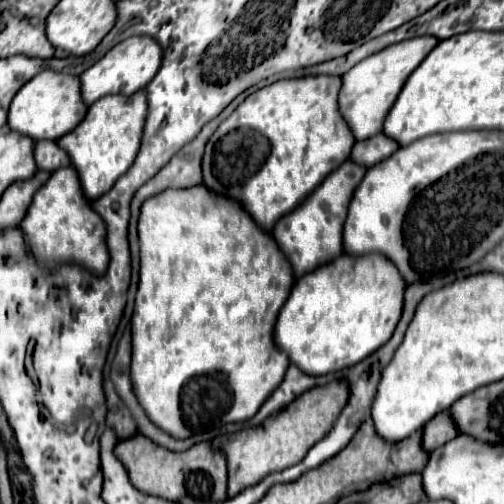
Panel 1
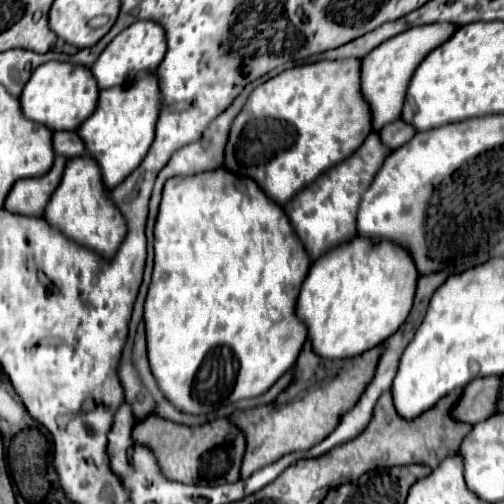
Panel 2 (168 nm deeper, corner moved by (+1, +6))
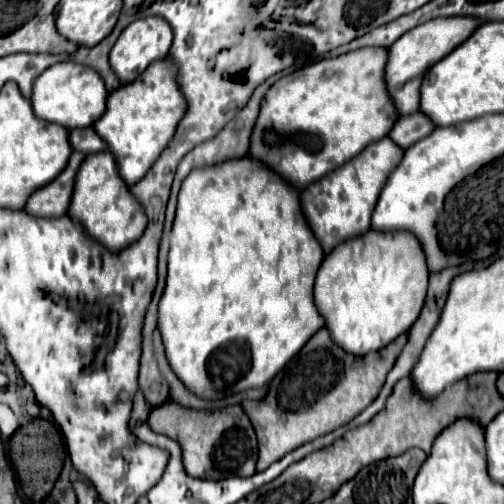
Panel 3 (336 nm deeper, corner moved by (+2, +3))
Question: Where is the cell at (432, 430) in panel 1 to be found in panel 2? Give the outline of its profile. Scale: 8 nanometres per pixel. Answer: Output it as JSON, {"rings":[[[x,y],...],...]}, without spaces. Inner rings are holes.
{"rings":[[[485,377],[471,381],[459,401],[451,407],[449,415],[457,423],[475,425],[477,421],[485,421],[493,415],[493,393],[497,393],[499,377]]]}

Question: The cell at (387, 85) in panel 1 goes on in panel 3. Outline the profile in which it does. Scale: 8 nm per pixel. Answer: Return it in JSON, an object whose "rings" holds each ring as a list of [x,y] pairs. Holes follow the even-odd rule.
{"rings":[[[446,16],[430,20],[428,24],[412,28],[412,32],[406,32],[392,44],[388,50],[388,66],[386,66],[386,86],[394,98],[394,104],[400,112],[400,116],[412,114],[420,110],[420,84],[430,66],[440,62],[444,56],[448,56],[456,46],[460,46],[464,40],[472,36],[472,32],[482,24],[476,16]]]}

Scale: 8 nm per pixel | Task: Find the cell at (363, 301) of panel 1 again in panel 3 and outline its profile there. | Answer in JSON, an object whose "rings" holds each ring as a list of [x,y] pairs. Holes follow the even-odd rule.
{"rings":[[[376,232],[346,240],[322,262],[314,302],[326,318],[326,328],[342,348],[368,354],[388,346],[418,320],[428,290],[426,254],[410,232]]]}

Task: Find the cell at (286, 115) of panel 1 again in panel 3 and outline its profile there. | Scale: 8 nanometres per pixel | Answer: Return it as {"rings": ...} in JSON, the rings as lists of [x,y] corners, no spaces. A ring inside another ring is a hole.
{"rings":[[[360,48],[338,58],[320,60],[306,68],[300,68],[284,78],[280,78],[268,92],[262,102],[262,110],[250,140],[250,156],[268,164],[276,170],[286,182],[296,188],[304,188],[320,176],[336,170],[352,156],[360,154],[368,144],[388,136],[396,124],[398,110],[394,100],[388,94],[384,82],[384,66],[388,62],[388,48]]]}

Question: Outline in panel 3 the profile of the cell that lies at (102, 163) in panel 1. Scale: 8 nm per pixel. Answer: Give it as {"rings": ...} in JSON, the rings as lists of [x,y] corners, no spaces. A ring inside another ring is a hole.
{"rings":[[[170,60],[152,62],[144,76],[120,86],[108,96],[108,108],[94,124],[94,130],[108,144],[108,150],[118,162],[120,176],[128,186],[134,186],[158,160],[162,150],[172,140],[176,126],[188,110],[188,102],[178,86],[178,66]]]}

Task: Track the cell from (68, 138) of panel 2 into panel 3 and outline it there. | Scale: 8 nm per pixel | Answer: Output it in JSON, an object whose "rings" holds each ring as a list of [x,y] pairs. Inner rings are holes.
{"rings":[[[94,128],[70,130],[70,144],[72,144],[74,150],[84,152],[84,154],[92,154],[92,152],[102,152],[102,150],[106,150],[104,140],[100,140],[100,136],[96,134]]]}

